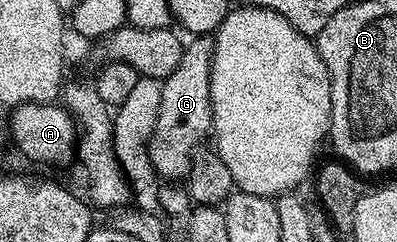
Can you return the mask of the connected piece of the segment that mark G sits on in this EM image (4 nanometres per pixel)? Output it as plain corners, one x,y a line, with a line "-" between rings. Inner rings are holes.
199,35
191,40
184,44
177,71
162,78
160,110
148,143
149,159
155,174
167,183
179,183
186,178
195,150
200,144
199,133
211,133
211,60
215,46
207,35

